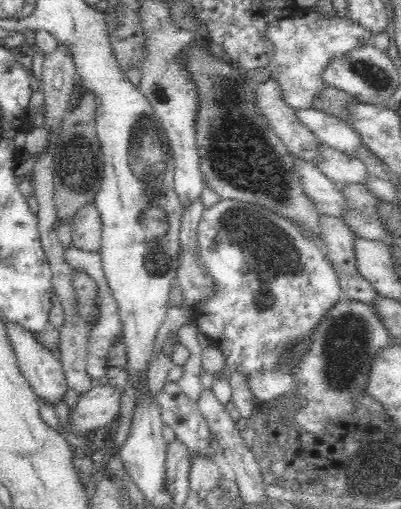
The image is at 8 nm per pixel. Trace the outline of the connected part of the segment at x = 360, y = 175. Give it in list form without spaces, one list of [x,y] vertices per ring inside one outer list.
[[[320,144],[320,156],[314,165],[340,187],[368,182],[368,165],[362,159],[350,158],[324,144]]]

